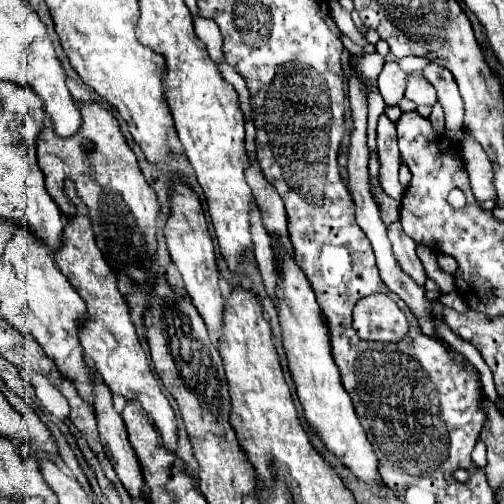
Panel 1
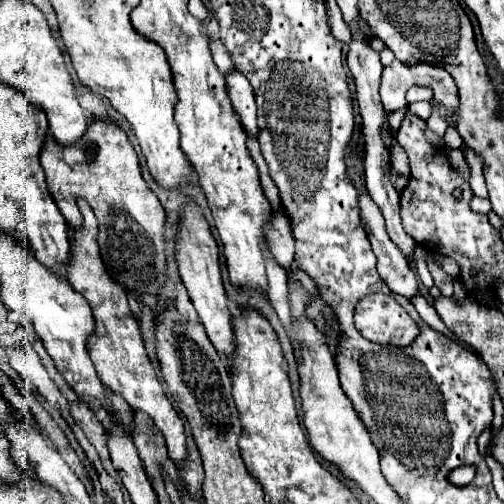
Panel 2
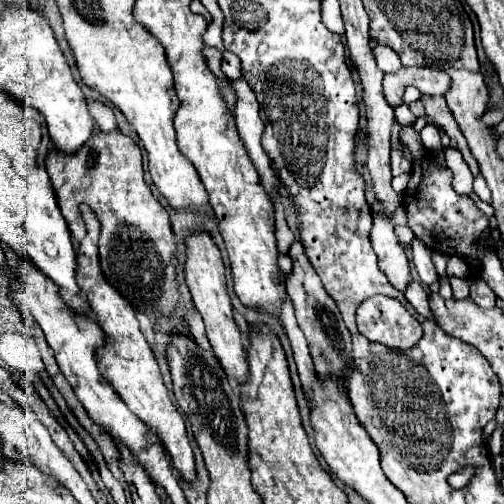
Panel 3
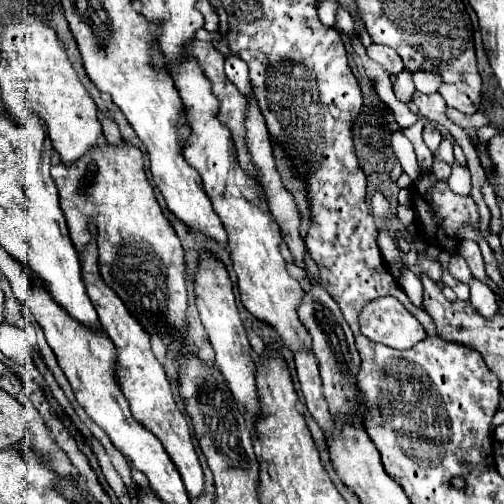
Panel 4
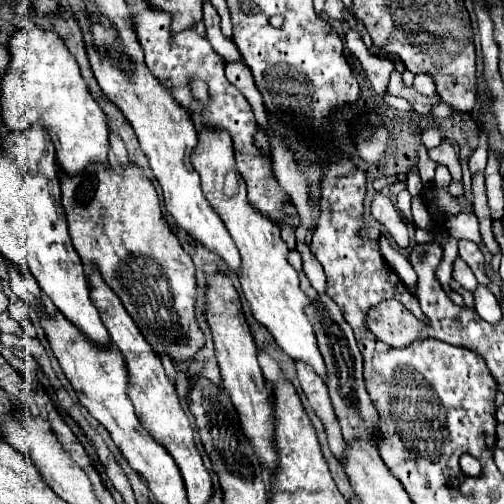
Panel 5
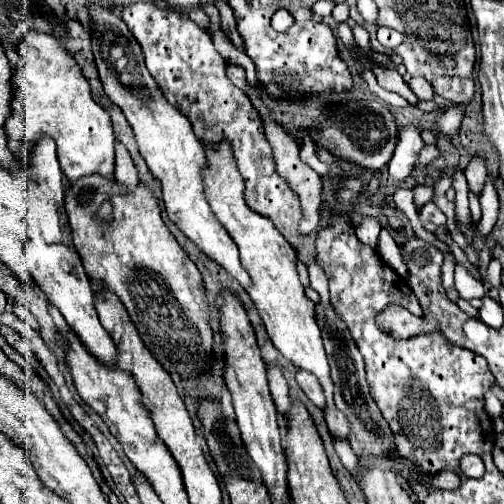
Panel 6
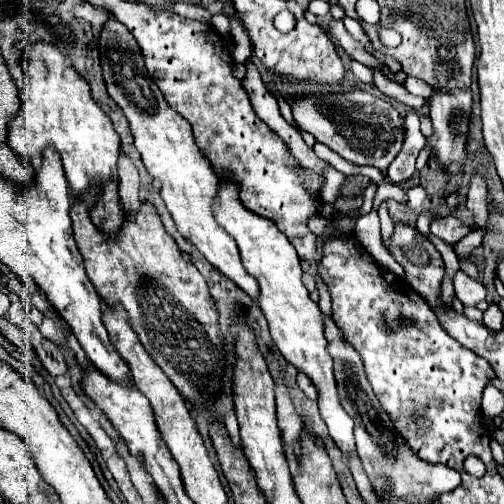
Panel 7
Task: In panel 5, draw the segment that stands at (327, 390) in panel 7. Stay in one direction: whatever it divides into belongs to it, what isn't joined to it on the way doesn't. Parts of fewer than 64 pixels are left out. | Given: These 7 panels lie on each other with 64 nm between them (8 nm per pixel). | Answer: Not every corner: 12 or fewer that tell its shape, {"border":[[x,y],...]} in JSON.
{"border":[[198,132],[192,164],[242,256],[254,318],[328,374],[280,228],[252,208],[230,134]]}

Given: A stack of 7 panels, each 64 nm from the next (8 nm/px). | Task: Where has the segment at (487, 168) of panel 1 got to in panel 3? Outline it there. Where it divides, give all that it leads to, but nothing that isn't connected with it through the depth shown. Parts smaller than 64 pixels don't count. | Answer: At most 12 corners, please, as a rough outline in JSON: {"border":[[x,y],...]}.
{"border":[[482,176],[474,178],[474,192],[482,202],[492,200]]}

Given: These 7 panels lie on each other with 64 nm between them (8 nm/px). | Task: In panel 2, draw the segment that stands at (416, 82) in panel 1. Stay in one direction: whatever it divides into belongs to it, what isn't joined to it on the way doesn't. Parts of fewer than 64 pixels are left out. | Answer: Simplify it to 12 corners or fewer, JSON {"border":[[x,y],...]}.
{"border":[[413,86],[406,94],[408,104],[432,100],[432,92]]}

